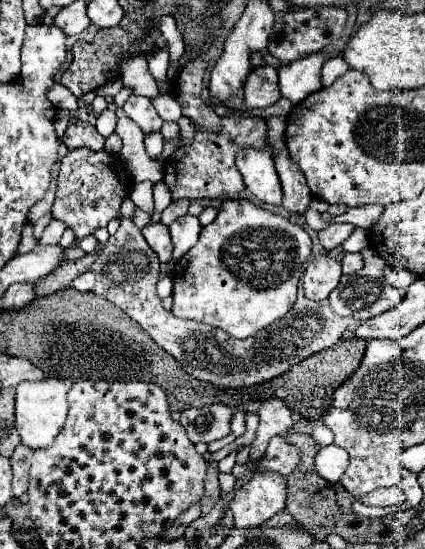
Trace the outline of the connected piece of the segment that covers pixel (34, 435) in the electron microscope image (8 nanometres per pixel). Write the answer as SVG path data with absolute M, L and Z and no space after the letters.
M48 377L44 381L24 381L16 389L16 431L22 443L30 449L48 447L60 429L64 427L68 403L66 403L68 387L58 377Z

